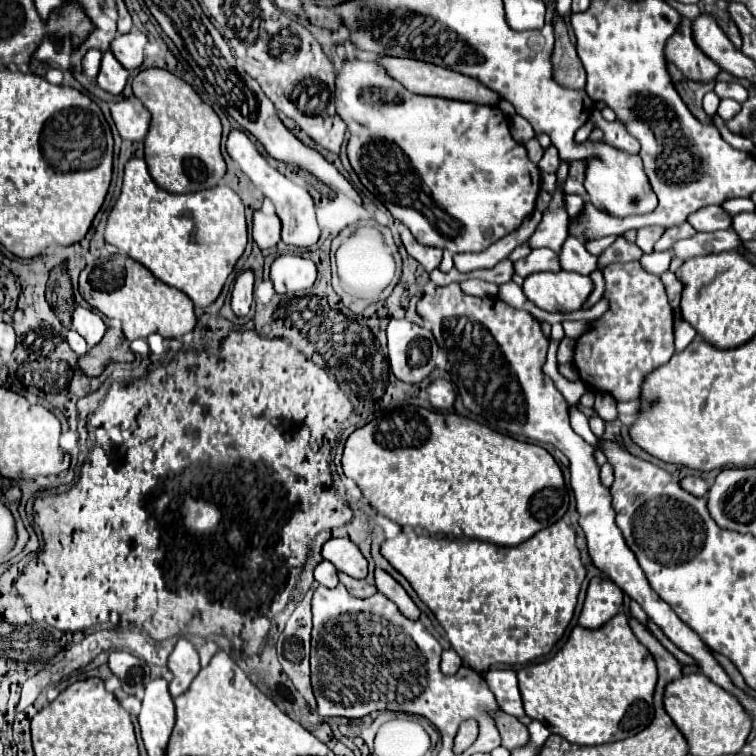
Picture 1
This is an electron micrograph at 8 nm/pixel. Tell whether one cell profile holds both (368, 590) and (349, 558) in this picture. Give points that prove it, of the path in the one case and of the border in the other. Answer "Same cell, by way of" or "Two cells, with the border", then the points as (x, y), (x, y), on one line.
Two cells, with the border (338, 573), (344, 572), (345, 574), (347, 574), (347, 576), (352, 576), (353, 578), (359, 580), (365, 579)

